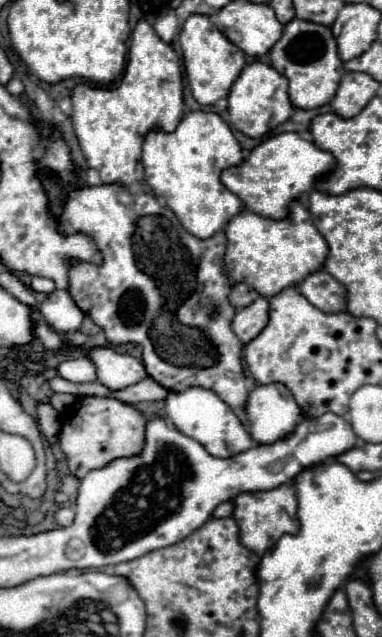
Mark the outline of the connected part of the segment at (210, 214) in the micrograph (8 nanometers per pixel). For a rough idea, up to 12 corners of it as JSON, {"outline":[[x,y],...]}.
{"outline":[[188,112],[142,146],[148,186],[196,238],[242,212],[230,126]]}

